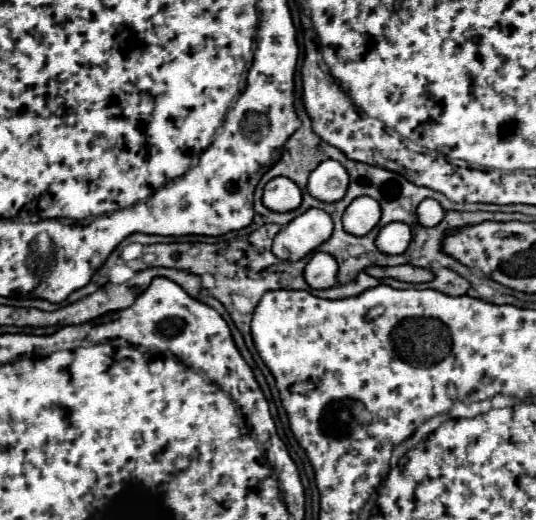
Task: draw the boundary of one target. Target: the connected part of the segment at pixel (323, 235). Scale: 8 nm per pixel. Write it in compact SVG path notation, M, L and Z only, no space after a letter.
M310 208L276 234L272 252L282 260L300 260L326 242L330 234L332 218L320 208Z

